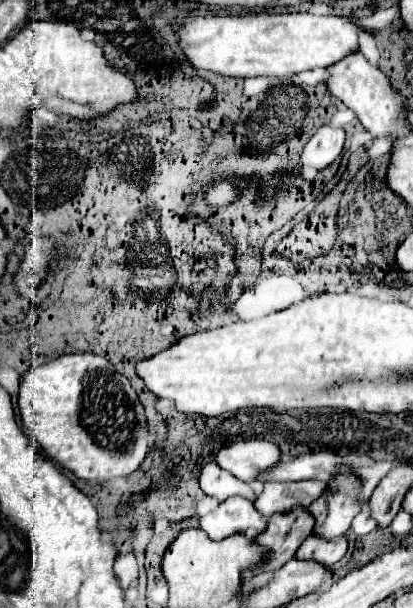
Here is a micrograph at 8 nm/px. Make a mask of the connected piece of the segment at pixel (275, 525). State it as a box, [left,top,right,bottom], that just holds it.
[245,505,313,581]

